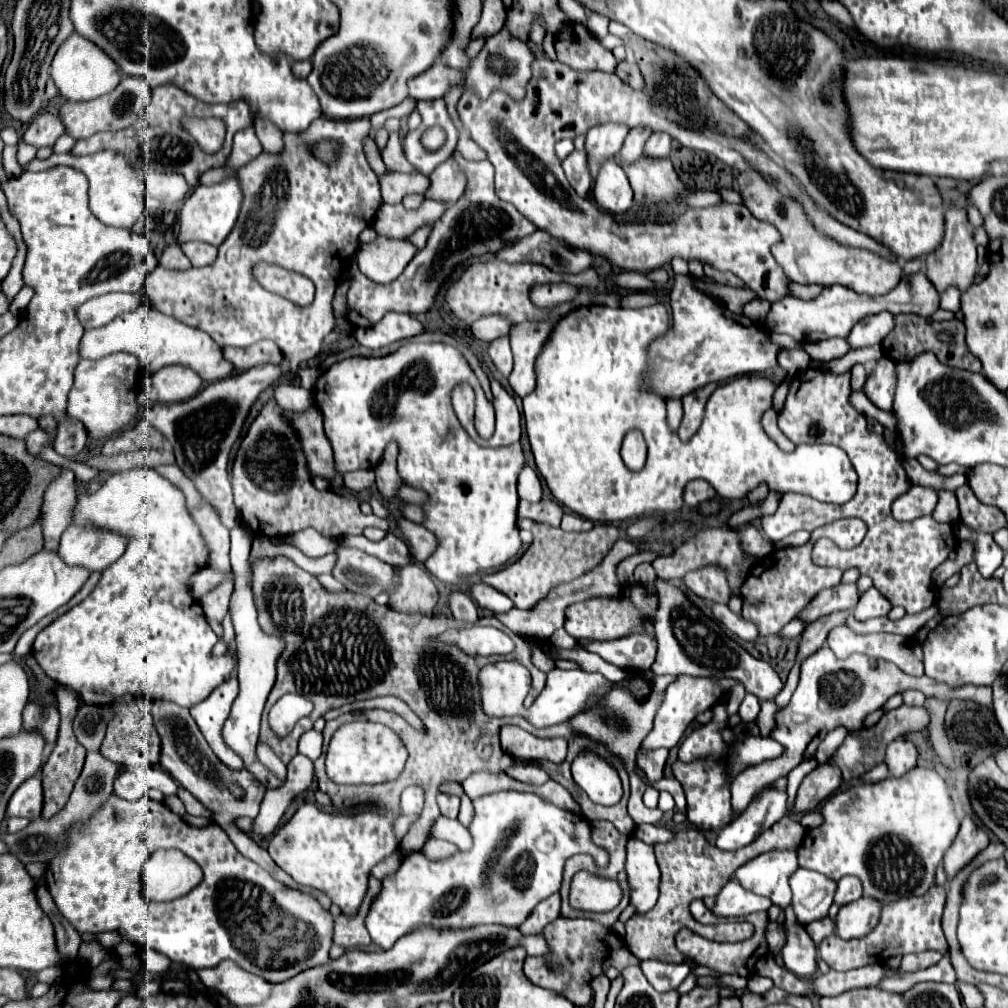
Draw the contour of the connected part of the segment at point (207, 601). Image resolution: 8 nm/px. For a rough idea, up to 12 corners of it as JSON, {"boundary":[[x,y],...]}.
{"boundary":[[224,582],[200,600],[206,616],[222,622],[234,584]]}

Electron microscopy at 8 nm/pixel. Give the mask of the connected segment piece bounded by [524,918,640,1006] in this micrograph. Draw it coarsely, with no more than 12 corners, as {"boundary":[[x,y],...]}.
{"boundary":[[556,918],[546,956],[524,974],[574,1006],[592,1002],[592,980],[640,960],[588,918]]}

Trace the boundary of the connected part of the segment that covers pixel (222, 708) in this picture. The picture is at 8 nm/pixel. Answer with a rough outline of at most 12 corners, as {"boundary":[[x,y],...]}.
{"boundary":[[232,674],[204,702],[190,708],[212,752],[230,770],[242,760],[222,742],[236,696]]}

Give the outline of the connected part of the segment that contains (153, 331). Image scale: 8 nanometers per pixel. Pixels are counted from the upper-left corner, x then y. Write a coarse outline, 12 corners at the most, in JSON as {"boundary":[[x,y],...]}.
{"boundary":[[148,306],[86,330],[82,358],[136,354],[204,382],[234,366],[206,332]]}

